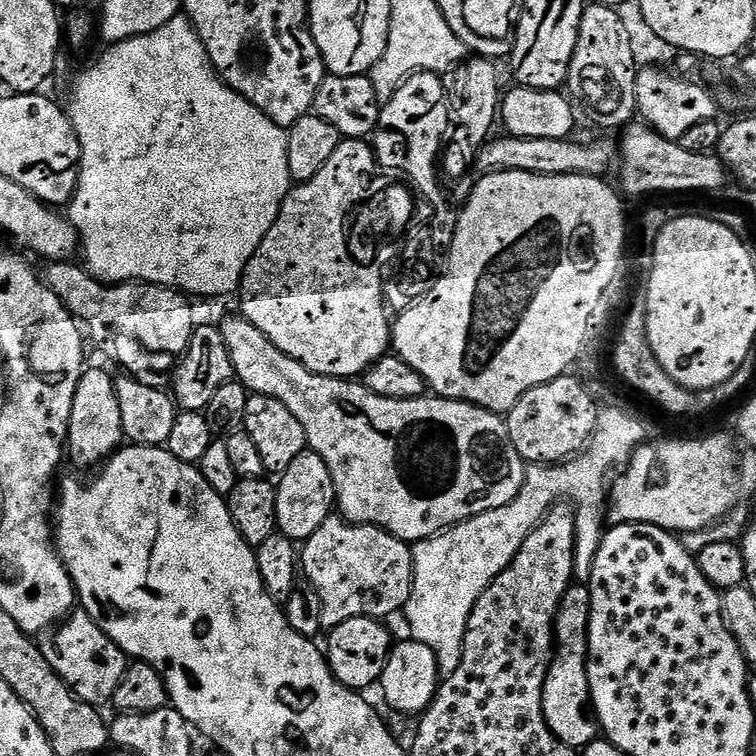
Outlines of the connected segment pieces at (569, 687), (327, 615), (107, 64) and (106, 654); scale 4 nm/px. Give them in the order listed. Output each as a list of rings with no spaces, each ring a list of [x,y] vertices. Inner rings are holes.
[[[576,582],[569,586],[560,599],[560,606],[556,610],[554,625],[554,651],[552,661],[546,674],[544,683],[544,697],[542,698],[542,714],[546,718],[546,726],[566,746],[583,750],[597,739],[598,725],[592,710],[592,695],[588,681],[588,619],[590,618],[590,590],[587,583]]]
[[[333,514],[314,530],[314,534],[303,541],[298,556],[302,565],[302,576],[318,590],[322,602],[322,629],[331,630],[350,618],[385,618],[399,613],[408,605],[412,589],[412,550],[405,541],[399,540],[386,529],[373,524],[349,524],[343,516]]]
[[[183,14],[150,34],[123,40],[105,49],[100,61],[77,78],[72,88],[72,101],[66,104],[68,117],[80,139],[80,181],[76,193],[66,205],[66,215],[80,236],[80,248],[85,260],[83,263],[88,273],[109,286],[139,282],[161,284],[164,288],[174,288],[192,298],[228,296],[231,292],[233,295],[239,289],[240,279],[244,276],[250,258],[254,258],[254,250],[258,250],[258,246],[262,246],[262,238],[270,234],[270,226],[274,226],[282,210],[282,202],[294,187],[286,158],[287,131],[279,128],[270,117],[258,110],[258,106],[225,84],[216,72],[202,38],[198,38],[195,26]]]
[[[82,610],[73,611],[48,638],[45,644],[39,645],[39,650],[46,662],[50,662],[54,674],[58,674],[82,702],[93,706],[107,705],[114,690],[118,690],[118,682],[124,680],[124,671],[130,663],[124,651],[109,636],[102,634],[98,622]]]

